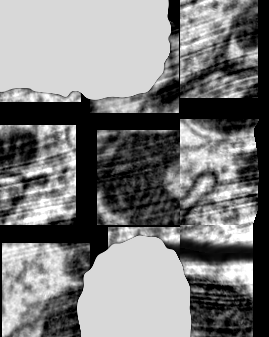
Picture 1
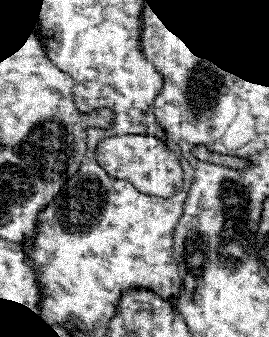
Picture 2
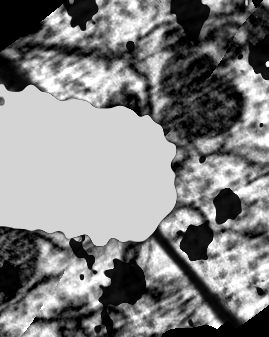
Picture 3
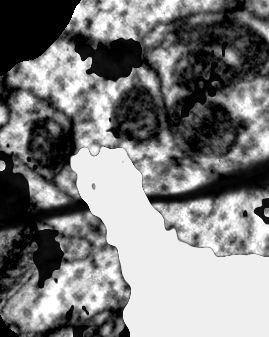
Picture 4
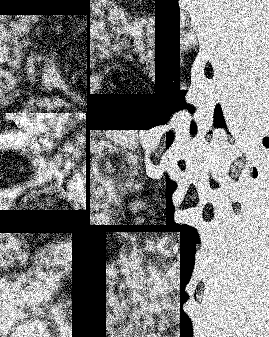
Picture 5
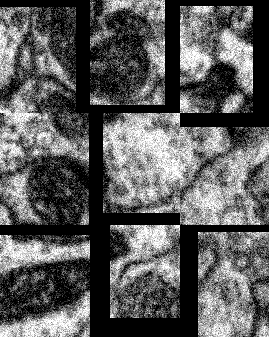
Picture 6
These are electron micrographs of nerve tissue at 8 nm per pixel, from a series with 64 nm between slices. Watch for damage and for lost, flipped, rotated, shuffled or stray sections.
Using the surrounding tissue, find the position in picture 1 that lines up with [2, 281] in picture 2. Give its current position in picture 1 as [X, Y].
[184, 50]

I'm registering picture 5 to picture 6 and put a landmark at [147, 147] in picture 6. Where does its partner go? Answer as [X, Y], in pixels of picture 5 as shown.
[141, 287]

